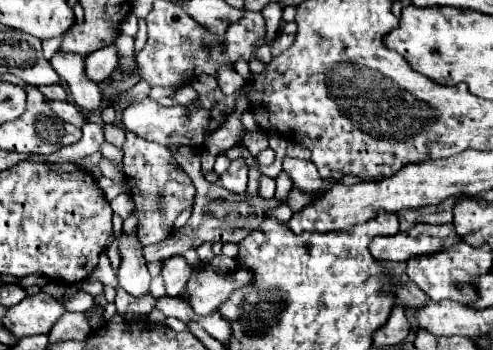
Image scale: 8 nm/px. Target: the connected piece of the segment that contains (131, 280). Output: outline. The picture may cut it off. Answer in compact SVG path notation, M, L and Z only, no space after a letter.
M122 233L118 237L118 255L120 255L120 269L118 269L120 287L124 287L132 295L148 293L152 277L148 273L138 237Z

